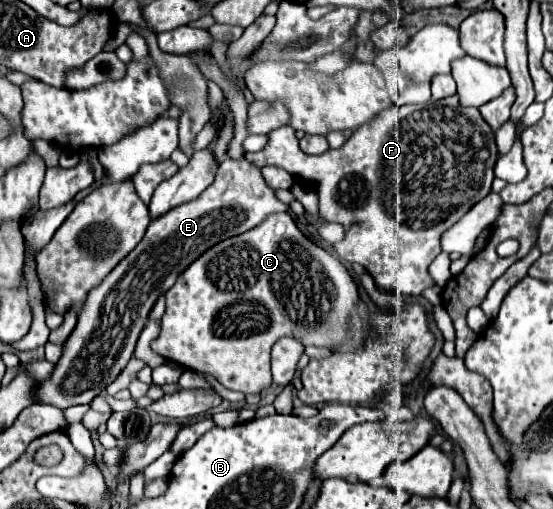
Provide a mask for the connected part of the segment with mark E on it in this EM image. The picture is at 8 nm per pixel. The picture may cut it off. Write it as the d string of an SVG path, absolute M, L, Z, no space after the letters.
M226 158L220 162L216 180L196 200L180 204L154 218L142 242L124 260L120 260L96 288L88 292L78 314L78 324L62 344L62 356L54 364L52 376L34 388L36 400L56 408L90 404L94 396L116 380L132 358L148 312L158 296L172 288L176 274L180 274L210 246L256 228L262 220L276 212L288 212L288 204L276 200L274 190L266 186L260 168L248 164L248 160Z

